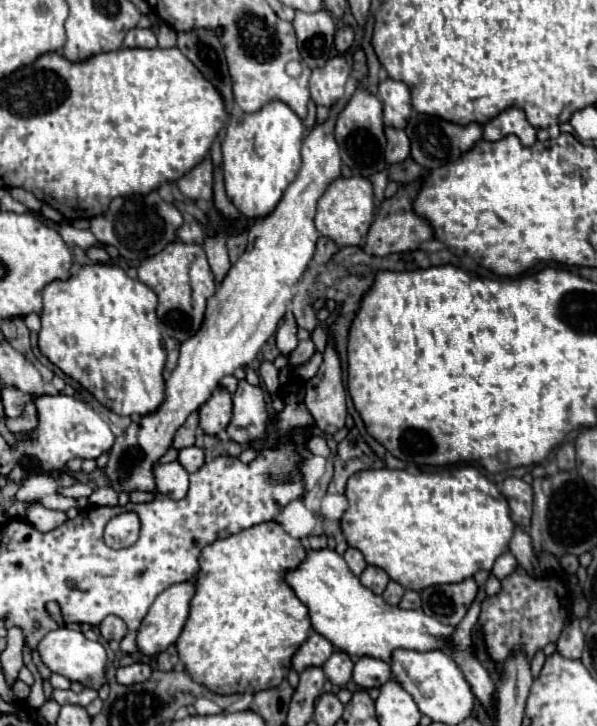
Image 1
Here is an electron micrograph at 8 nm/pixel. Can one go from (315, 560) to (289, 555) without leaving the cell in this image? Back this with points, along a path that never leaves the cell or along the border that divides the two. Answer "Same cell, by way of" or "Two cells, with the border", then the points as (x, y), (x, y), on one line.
Two cells, with the border (307, 547), (306, 559), (302, 561), (302, 564), (297, 569), (290, 571), (286, 575), (286, 581), (296, 592), (298, 599), (308, 607), (314, 631)

